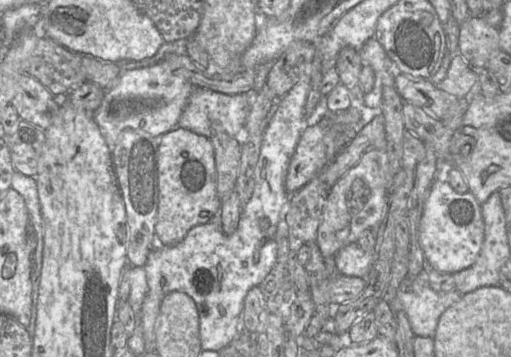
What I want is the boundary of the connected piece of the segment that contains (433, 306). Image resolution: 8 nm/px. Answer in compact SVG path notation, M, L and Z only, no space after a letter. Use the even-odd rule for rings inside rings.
M422 271L412 280L405 277L395 300L389 305L393 312L404 311L415 336L433 338L441 314L461 297L457 290L435 292Z

